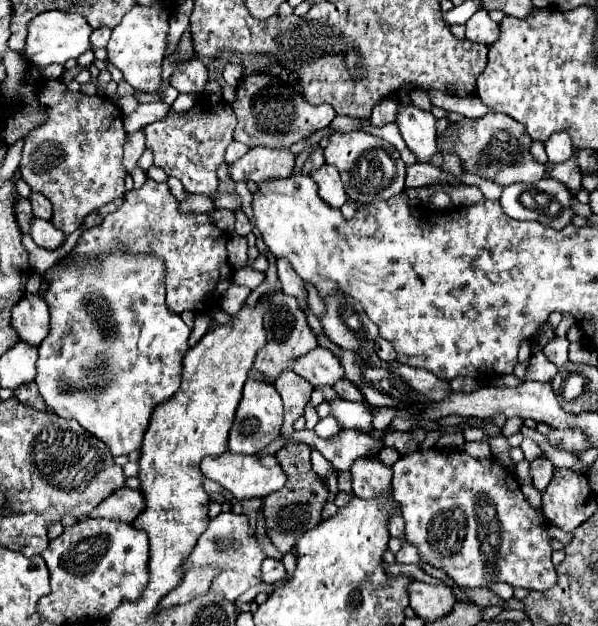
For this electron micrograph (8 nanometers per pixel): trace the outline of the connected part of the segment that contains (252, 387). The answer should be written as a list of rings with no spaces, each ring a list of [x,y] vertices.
[[[247,380],[243,388],[243,398],[237,406],[233,428],[229,432],[229,450],[237,454],[259,452],[281,434],[281,424],[283,424],[283,402],[275,386],[259,380]]]

